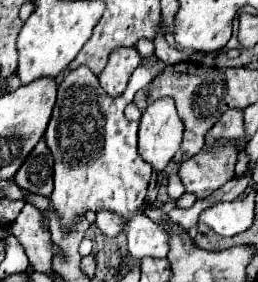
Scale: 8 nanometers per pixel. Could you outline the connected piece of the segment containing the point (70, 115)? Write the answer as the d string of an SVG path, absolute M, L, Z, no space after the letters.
M152 62L152 66L140 66L132 74L126 92L116 100L110 100L88 66L78 66L58 84L58 98L44 136L54 158L54 190L50 202L60 218L62 232L72 232L70 228L78 222L80 216L86 216L86 212L100 212L110 208L128 220L128 250L130 256L138 260L144 256L166 258L168 234L162 232L160 226L154 224L148 216L138 214L138 208L146 198L152 166L140 158L136 150L138 122L126 120L124 110L132 102L134 94L140 88L146 88L164 70L164 66L168 64Z

